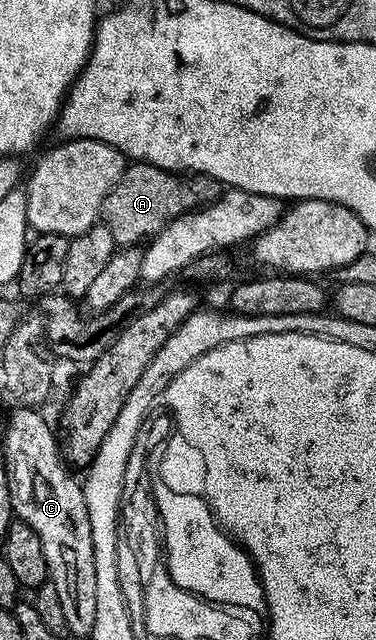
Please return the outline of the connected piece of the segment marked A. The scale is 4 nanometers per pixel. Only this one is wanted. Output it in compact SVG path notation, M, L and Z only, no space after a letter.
M146 161L127 164L122 177L104 199L100 214L101 224L112 231L115 246L130 247L138 240L157 235L172 219L192 213L203 205L209 205L224 192L215 177L183 175L172 169L161 169Z

